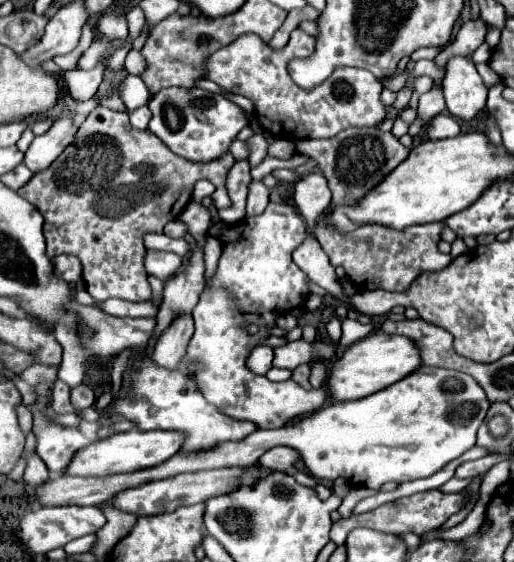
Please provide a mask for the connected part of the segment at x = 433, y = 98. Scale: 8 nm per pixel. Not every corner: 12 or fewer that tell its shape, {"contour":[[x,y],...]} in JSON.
{"contour":[[439,82],[419,98],[419,116],[427,124],[445,112]]}

